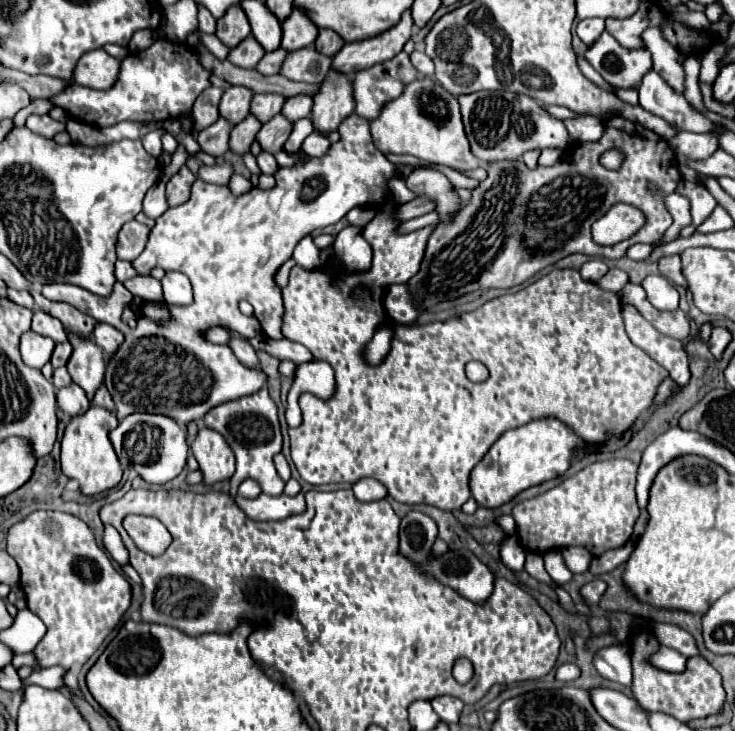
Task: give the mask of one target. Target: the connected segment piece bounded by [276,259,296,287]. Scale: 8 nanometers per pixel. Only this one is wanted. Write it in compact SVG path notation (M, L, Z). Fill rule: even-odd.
M288 259L286 263L284 263L284 267L280 267L278 269L278 275L276 275L276 283L280 285L280 287L286 287L286 283L288 283L288 277L290 277L290 271L292 271L292 267L296 265L296 261L294 259Z

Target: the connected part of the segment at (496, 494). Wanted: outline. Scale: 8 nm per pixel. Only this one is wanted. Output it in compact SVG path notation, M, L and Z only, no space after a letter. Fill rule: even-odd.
M556 417L534 419L522 427L510 429L500 435L500 439L490 447L488 455L472 469L470 475L472 495L482 507L494 509L510 501L516 493L566 473L572 465L576 447L584 451L592 449L592 445L588 445L582 437L578 437L574 429L570 429Z

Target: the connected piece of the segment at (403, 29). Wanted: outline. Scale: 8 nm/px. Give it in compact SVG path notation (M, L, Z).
M408 9L402 13L398 25L394 25L392 29L388 29L376 37L364 39L364 41L346 43L334 57L332 67L346 75L354 75L356 71L362 71L380 61L392 59L402 51L404 43L410 39L412 27L414 27L414 23L412 23L410 9Z

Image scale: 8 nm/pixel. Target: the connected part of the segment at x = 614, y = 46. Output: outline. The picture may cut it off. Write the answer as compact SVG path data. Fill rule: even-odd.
M606 31L586 49L584 57L614 87L636 87L652 69L646 49L626 49Z

